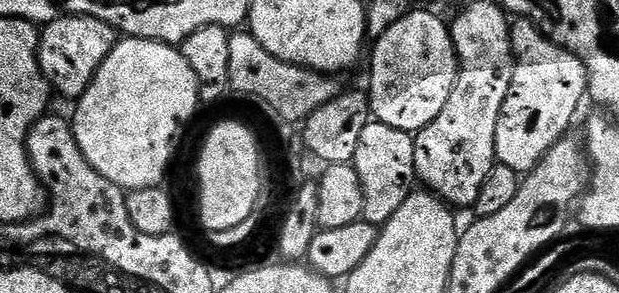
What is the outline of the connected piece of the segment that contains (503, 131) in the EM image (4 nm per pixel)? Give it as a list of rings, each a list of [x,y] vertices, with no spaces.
[[[519,18],[511,24],[511,49],[515,51],[515,69],[505,106],[501,106],[501,114],[497,118],[495,159],[517,173],[526,174],[538,166],[543,155],[558,140],[572,131],[571,123],[575,120],[575,111],[588,95],[587,71],[572,52],[566,52],[564,48],[547,39],[530,20]]]

